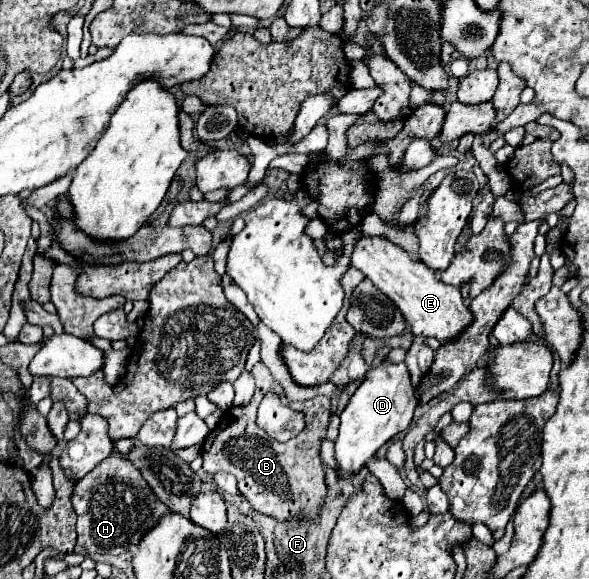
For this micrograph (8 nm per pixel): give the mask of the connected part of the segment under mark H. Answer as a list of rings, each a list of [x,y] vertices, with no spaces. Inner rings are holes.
[[[120,453],[108,457],[92,473],[88,473],[88,477],[76,483],[72,505],[78,515],[78,543],[74,553],[82,555],[120,555],[130,551],[140,543],[140,537],[144,537],[144,533],[148,533],[148,529],[152,529],[152,525],[170,511],[164,503],[156,501],[156,495],[148,489],[140,471],[132,467],[130,461],[124,461]]]

